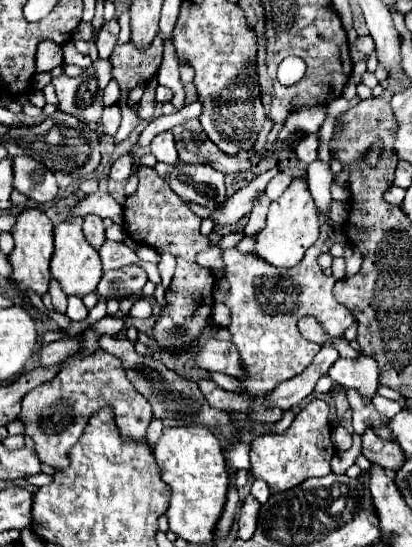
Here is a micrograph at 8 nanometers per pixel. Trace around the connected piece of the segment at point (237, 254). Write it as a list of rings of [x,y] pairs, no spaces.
[[[321,245],[307,249],[303,261],[291,269],[275,269],[267,265],[261,257],[241,251],[225,251],[225,277],[231,283],[227,295],[215,291],[217,303],[225,303],[231,309],[231,343],[237,345],[241,353],[243,367],[247,371],[245,391],[249,395],[263,395],[275,389],[281,381],[299,375],[313,357],[319,353],[321,345],[309,343],[301,337],[297,329],[297,319],[303,315],[315,315],[325,331],[333,337],[341,337],[349,327],[353,327],[355,315],[331,295],[331,289],[337,279],[325,277],[317,265],[317,257],[323,253]]]

